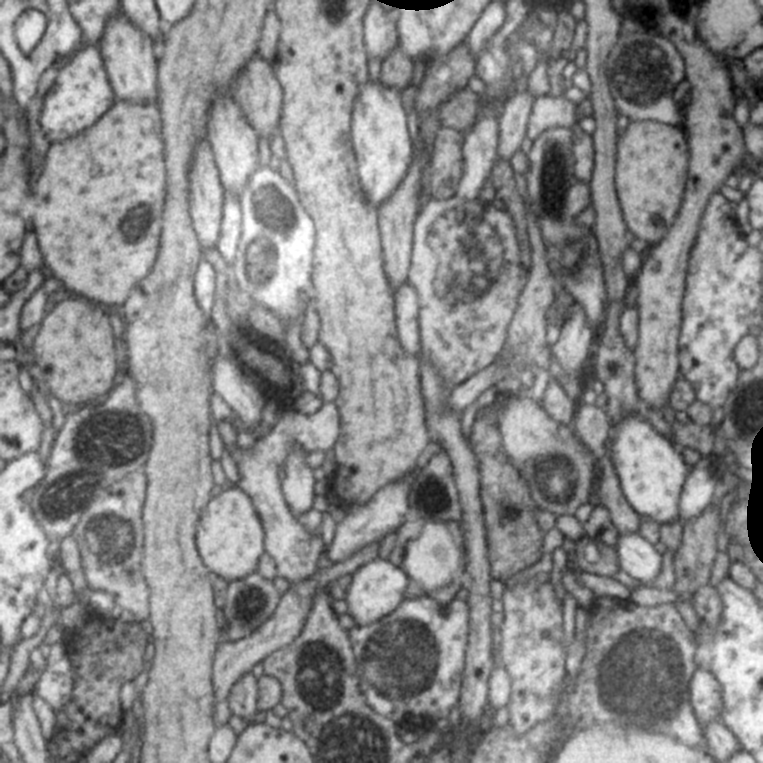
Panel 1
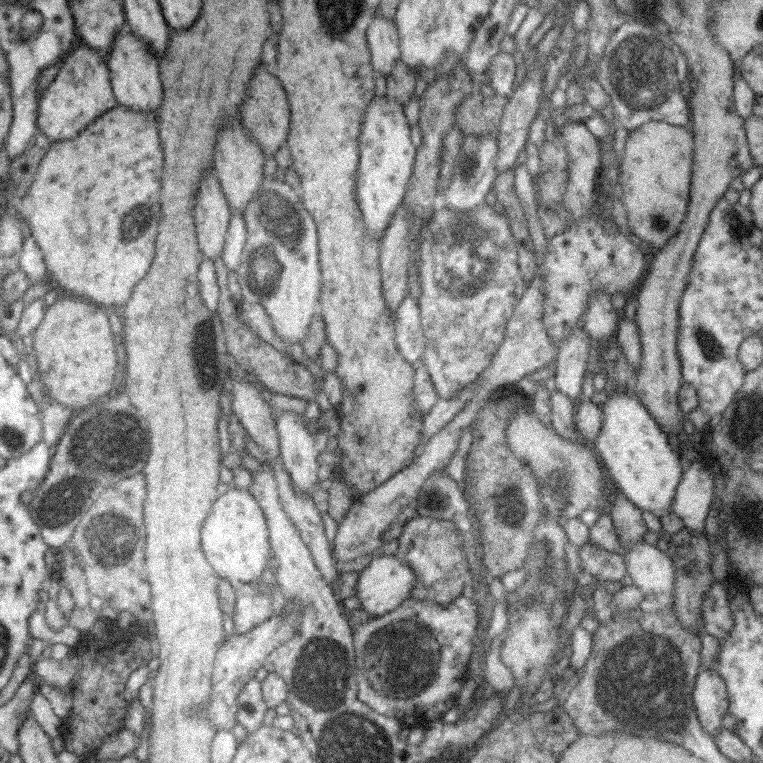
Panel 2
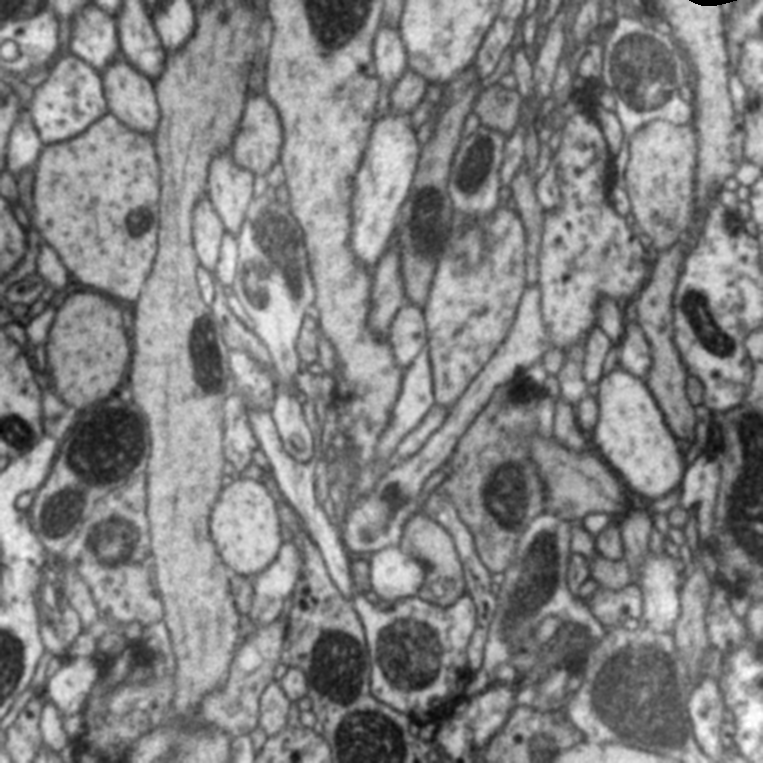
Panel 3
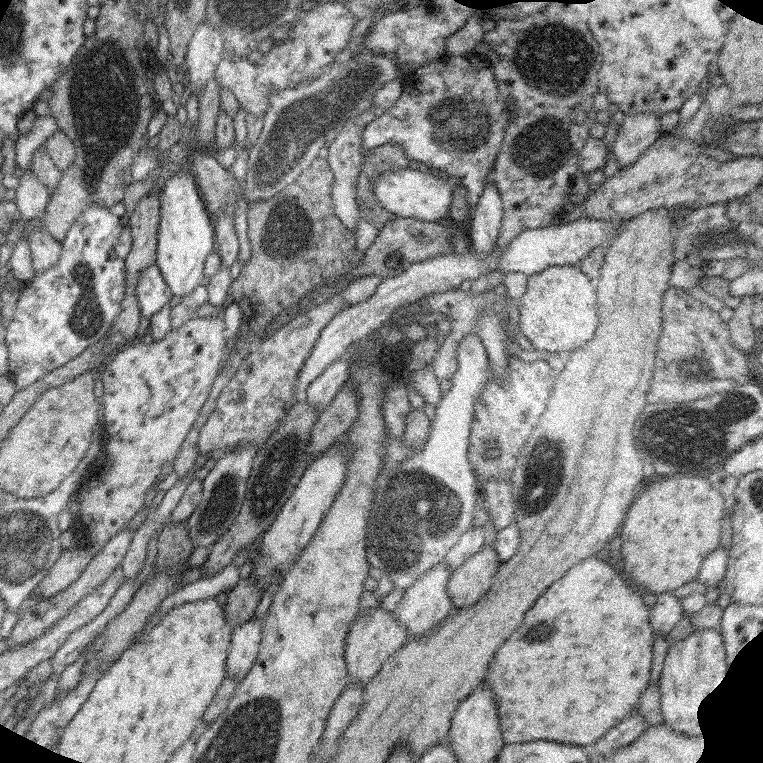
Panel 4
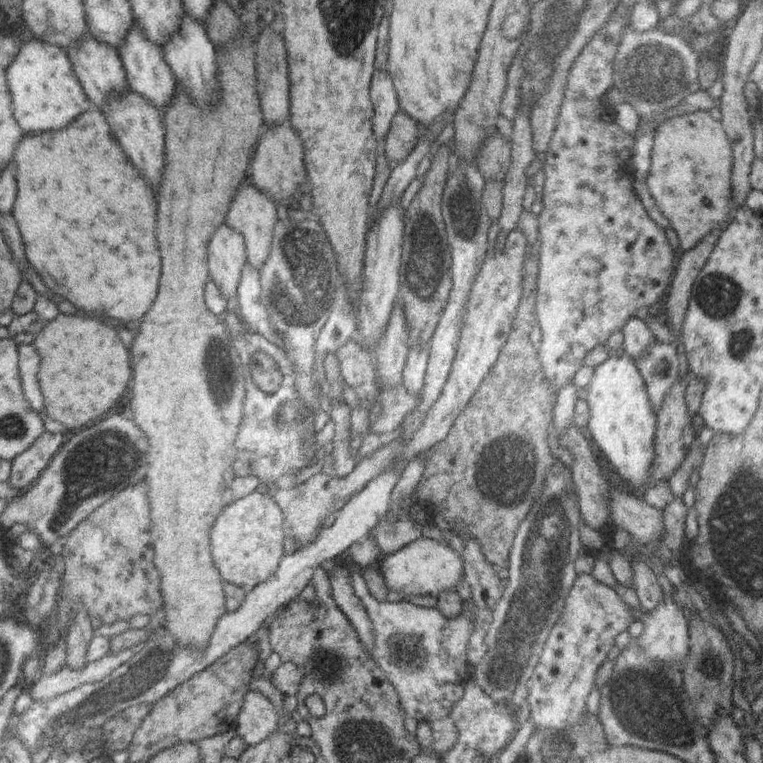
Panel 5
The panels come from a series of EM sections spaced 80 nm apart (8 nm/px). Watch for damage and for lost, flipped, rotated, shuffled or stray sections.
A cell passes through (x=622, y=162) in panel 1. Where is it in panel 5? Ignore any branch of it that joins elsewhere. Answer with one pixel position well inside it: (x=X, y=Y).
(x=691, y=181)

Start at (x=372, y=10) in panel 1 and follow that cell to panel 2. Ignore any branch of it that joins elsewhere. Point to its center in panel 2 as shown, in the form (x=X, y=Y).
(x=383, y=39)

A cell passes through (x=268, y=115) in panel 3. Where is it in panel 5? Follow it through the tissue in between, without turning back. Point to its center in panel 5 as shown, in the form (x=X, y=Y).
(x=278, y=170)

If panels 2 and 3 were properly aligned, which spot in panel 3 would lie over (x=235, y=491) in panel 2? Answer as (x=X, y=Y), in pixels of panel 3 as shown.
(x=236, y=479)

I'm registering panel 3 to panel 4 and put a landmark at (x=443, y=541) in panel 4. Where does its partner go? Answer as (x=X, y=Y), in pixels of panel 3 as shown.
(x=248, y=267)

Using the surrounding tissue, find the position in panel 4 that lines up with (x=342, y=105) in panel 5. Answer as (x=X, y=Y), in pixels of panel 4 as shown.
(x=291, y=655)

